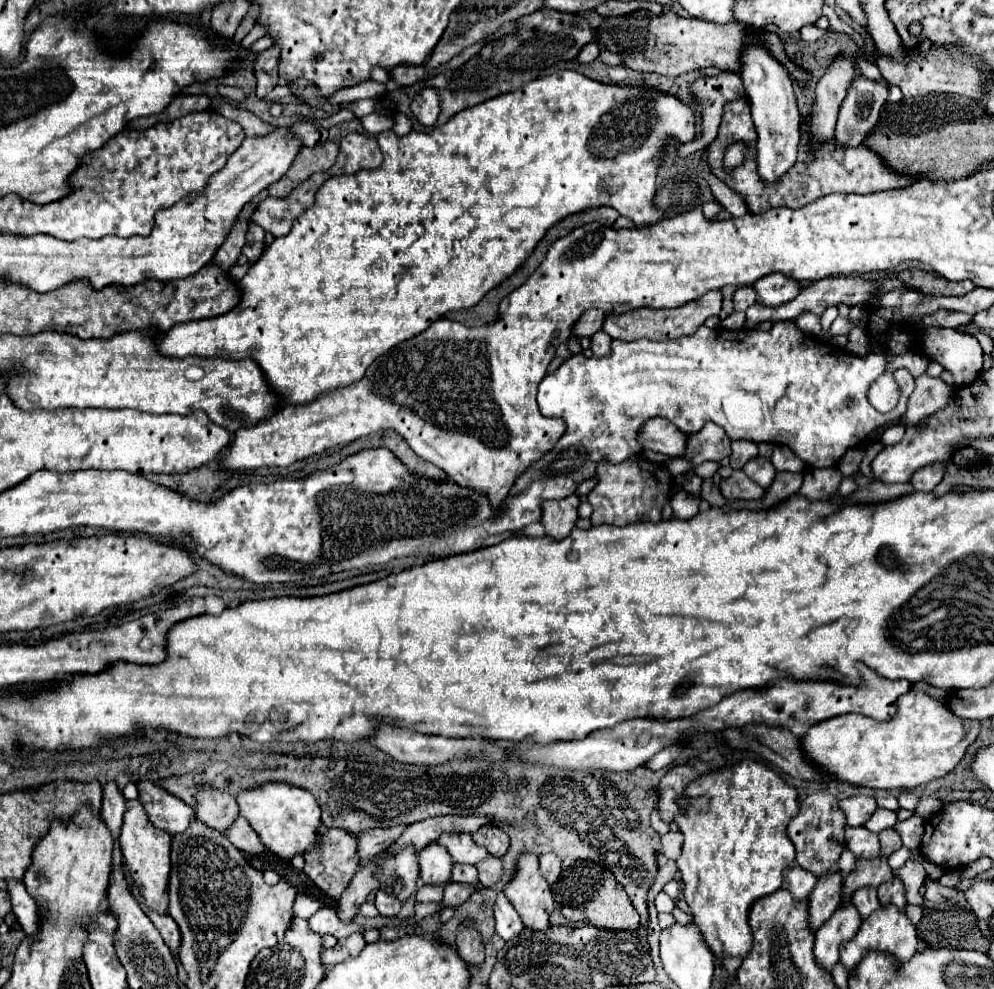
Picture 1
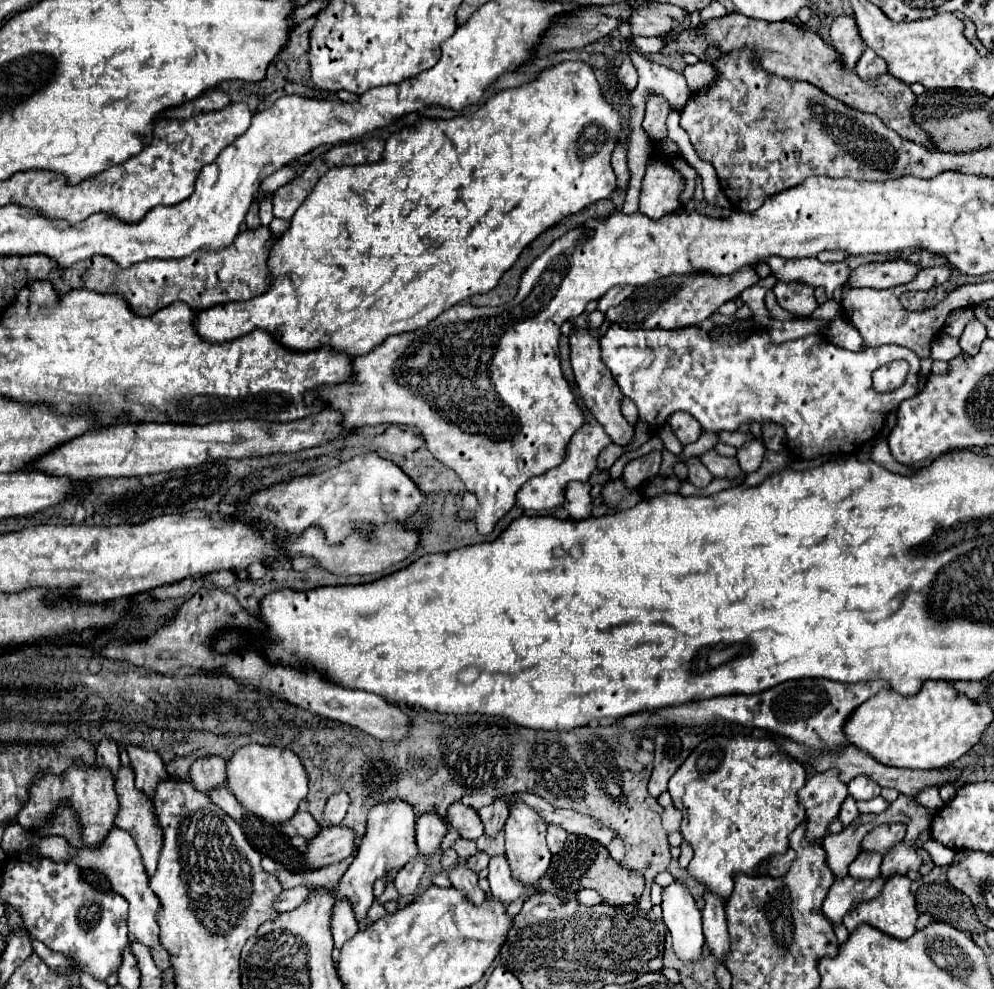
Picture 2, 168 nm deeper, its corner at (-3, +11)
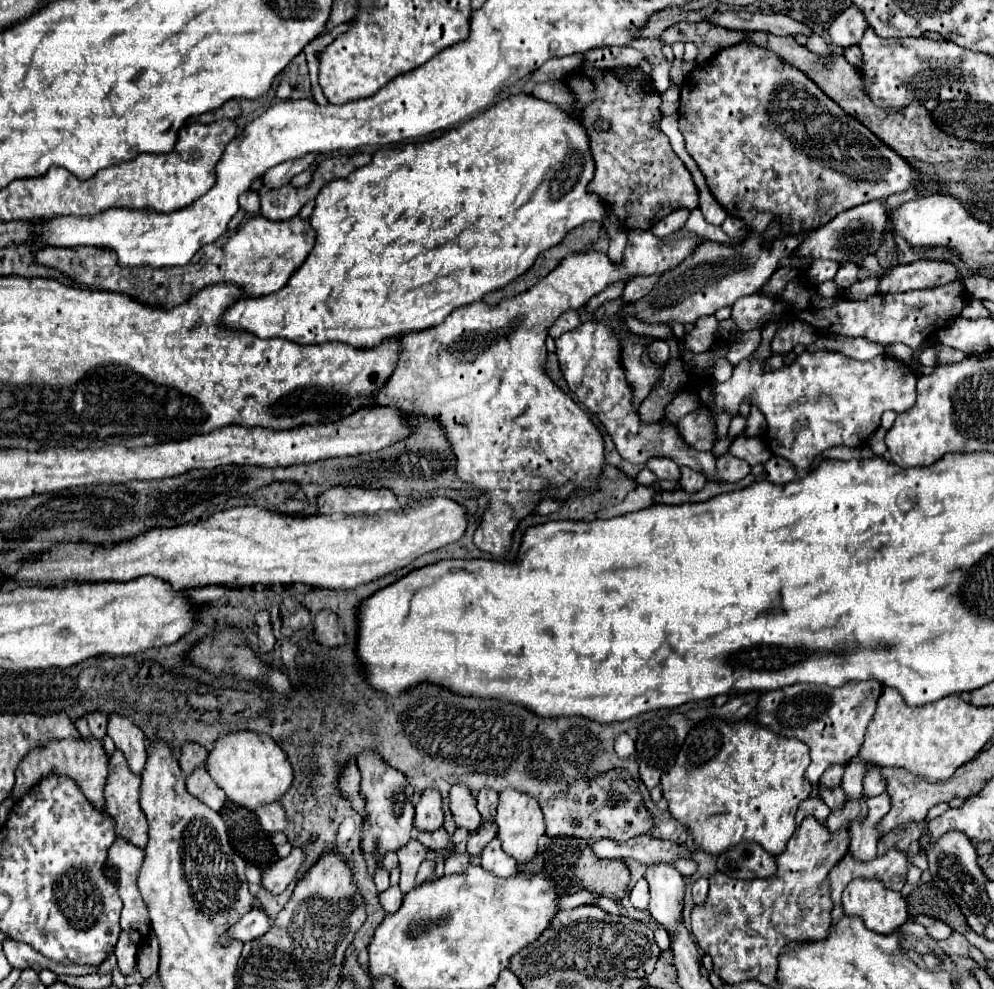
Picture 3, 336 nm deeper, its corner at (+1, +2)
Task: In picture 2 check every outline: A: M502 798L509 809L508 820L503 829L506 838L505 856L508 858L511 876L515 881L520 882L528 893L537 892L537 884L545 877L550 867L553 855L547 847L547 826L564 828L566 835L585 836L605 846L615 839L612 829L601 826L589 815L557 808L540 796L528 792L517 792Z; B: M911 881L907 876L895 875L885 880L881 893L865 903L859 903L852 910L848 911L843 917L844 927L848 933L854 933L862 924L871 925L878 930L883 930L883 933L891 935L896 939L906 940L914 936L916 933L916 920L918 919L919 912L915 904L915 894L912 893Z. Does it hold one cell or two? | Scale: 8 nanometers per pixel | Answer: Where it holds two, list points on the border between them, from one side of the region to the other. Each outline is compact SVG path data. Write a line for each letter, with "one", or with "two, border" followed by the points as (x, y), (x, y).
A: two, border (509, 809), (518, 801), (524, 802), (532, 807), (547, 825)
B: one

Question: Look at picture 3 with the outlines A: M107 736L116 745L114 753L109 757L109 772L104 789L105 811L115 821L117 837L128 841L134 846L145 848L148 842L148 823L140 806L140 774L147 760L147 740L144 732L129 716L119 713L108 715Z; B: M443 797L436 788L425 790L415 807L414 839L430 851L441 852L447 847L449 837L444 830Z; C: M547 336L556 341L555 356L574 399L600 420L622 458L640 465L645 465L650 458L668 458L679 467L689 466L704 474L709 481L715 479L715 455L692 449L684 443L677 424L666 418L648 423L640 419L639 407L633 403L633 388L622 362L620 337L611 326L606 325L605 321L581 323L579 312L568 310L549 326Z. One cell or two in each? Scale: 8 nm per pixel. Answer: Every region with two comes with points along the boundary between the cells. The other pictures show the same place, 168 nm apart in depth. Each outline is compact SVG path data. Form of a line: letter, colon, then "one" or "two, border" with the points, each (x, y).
A: two, border (116, 749), (121, 751), (128, 766), (138, 775)
B: two, border (441, 827), (433, 831), (414, 832)
C: two, border (581, 323), (567, 331), (554, 338)

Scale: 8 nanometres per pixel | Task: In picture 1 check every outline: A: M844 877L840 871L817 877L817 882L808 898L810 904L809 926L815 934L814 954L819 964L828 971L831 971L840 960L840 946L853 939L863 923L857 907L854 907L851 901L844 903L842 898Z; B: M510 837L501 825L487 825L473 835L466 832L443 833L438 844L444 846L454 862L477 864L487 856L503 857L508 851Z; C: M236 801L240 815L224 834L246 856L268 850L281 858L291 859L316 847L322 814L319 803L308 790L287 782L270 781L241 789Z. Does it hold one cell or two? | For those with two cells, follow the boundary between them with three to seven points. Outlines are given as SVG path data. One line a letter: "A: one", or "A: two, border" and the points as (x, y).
A: two, border (843, 903), (828, 917), (815, 931)
B: two, border (472, 835), (472, 838), (490, 855)
C: two, border (239, 815), (247, 822), (267, 849)

